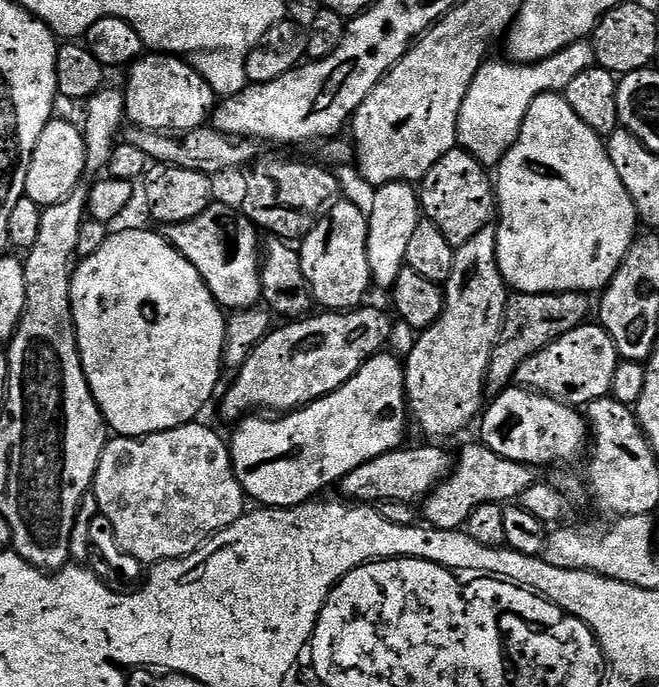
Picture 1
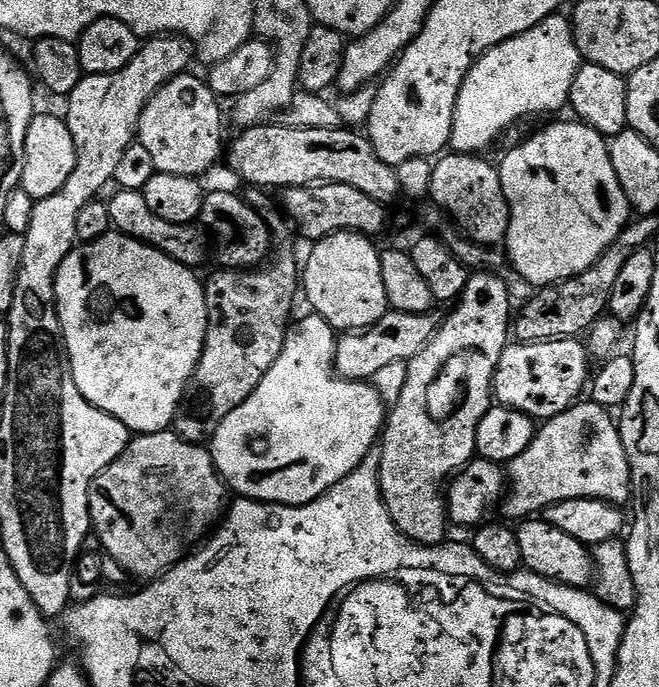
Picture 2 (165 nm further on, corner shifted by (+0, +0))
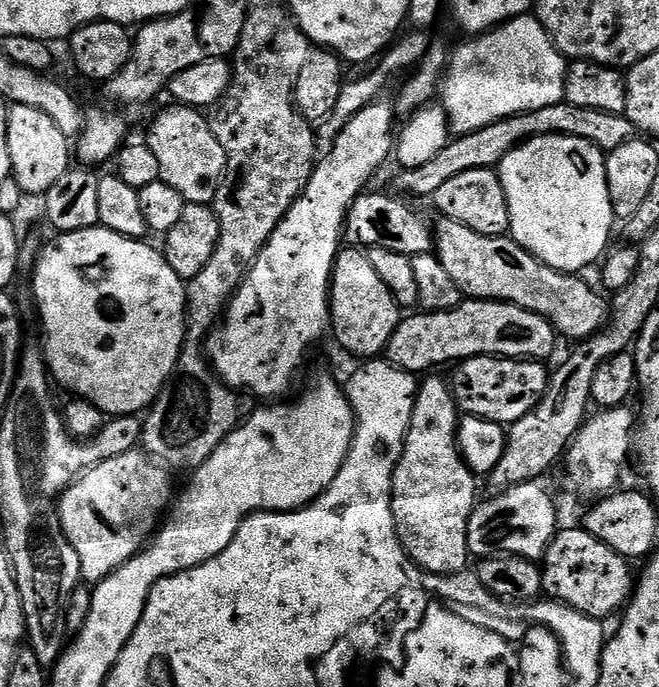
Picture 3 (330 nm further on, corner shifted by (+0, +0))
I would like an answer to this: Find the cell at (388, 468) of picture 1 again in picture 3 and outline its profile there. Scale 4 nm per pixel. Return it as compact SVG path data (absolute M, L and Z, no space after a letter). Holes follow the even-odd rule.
M543 483L515 484L512 488L497 491L496 496L489 500L481 499L472 509L468 522L468 550L473 557L487 558L489 556L521 556L527 560L539 561L543 557L548 543L556 537L556 504L552 496L543 488Z

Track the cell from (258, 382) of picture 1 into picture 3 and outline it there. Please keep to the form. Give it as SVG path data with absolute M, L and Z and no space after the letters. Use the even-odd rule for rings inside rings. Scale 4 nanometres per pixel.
M465 299L457 308L449 312L417 311L401 319L386 347L387 363L405 372L413 374L428 374L439 364L455 365L461 360L469 360L472 356L505 356L507 360L539 360L547 361L547 356L556 348L558 333L546 318L534 314L525 308L513 304L504 304L500 300L470 300Z

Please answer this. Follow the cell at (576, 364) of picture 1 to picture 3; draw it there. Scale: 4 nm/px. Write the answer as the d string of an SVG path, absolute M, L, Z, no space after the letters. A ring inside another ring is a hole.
M472 356L469 360L461 360L455 365L454 371L456 373L450 376L450 387L452 389L452 397L456 403L457 409L465 416L477 416L480 419L488 419L490 422L501 426L507 426L518 422L518 418L522 418L526 414L530 414L535 408L536 403L542 398L542 394L548 385L548 378L550 375L549 369L544 369L545 365L539 360L507 360L505 356Z

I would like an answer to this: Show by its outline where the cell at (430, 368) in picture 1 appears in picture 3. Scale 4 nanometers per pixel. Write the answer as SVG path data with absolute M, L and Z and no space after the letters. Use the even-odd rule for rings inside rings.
M428 374L419 381L416 398L412 402L412 417L404 439L404 449L392 475L392 513L396 536L405 554L424 572L454 576L469 566L468 522L478 503L477 473L468 467L457 444L458 409L449 381L440 374Z

